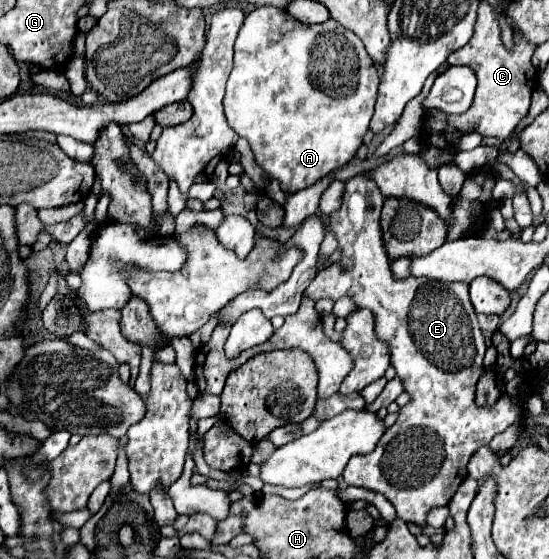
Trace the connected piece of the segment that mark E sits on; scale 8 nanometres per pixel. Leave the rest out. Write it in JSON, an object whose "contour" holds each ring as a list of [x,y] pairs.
{"contour":[[[359,175],[345,181],[341,207],[329,215],[329,231],[335,233],[339,241],[337,249],[341,251],[341,259],[319,271],[311,281],[311,285],[305,289],[305,295],[311,297],[313,301],[319,299],[337,301],[339,297],[351,297],[359,309],[371,309],[377,321],[375,335],[377,339],[385,339],[383,343],[389,345],[391,365],[395,367],[397,377],[403,381],[405,391],[411,395],[411,401],[405,407],[401,407],[395,425],[385,431],[385,435],[379,439],[377,447],[371,453],[355,455],[347,463],[343,471],[343,479],[349,485],[383,493],[393,503],[397,517],[401,517],[407,523],[425,527],[429,511],[435,507],[445,507],[455,495],[459,483],[463,483],[463,479],[467,477],[469,457],[481,445],[489,445],[489,441],[497,433],[503,433],[511,423],[515,423],[515,419],[523,411],[523,405],[519,397],[509,397],[509,395],[503,395],[499,403],[495,403],[493,407],[475,405],[475,383],[481,377],[481,367],[483,367],[481,363],[487,345],[479,329],[473,305],[469,301],[469,285],[413,276],[404,280],[395,279],[389,265],[389,257],[383,251],[383,239],[379,227],[381,207],[383,207],[383,195],[371,179]]]}

